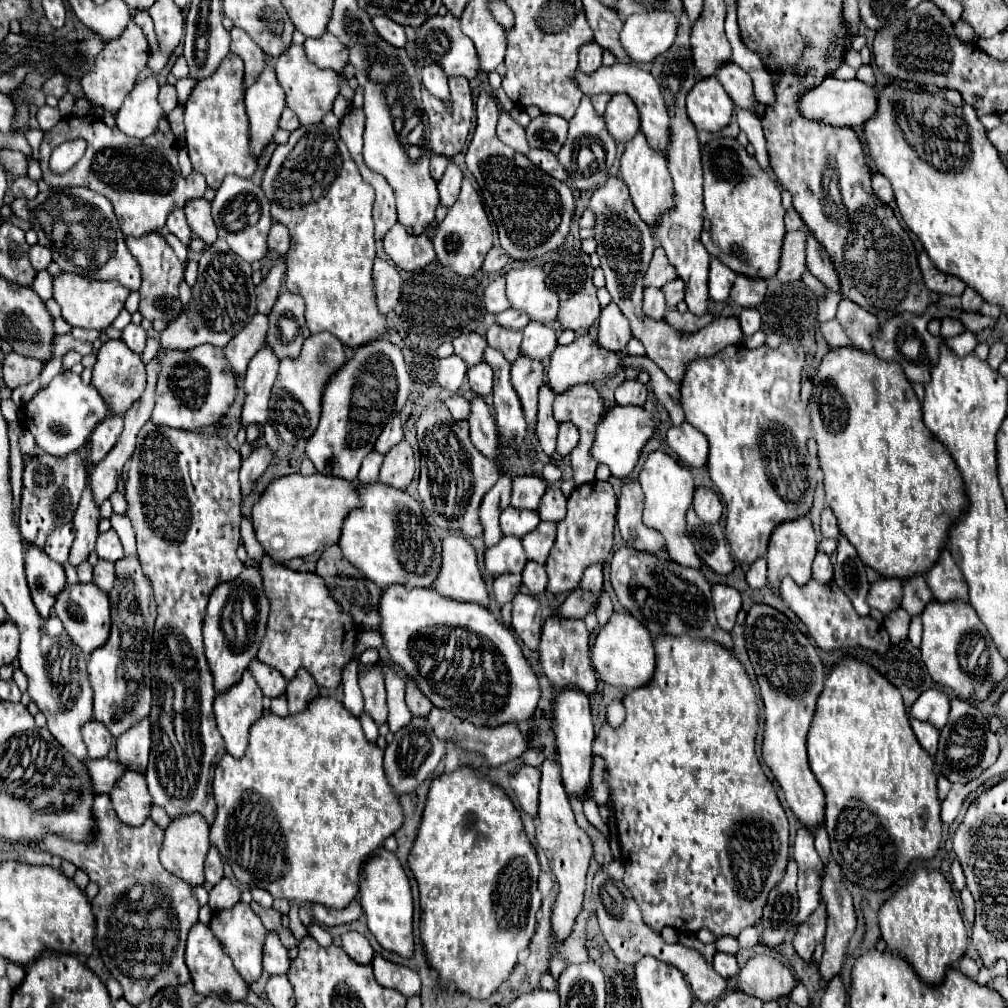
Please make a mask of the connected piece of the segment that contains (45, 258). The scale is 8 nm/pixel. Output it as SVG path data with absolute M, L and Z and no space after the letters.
M40 244L32 246L32 248L30 248L30 262L32 262L32 266L34 266L36 270L46 270L46 268L48 268L48 264L52 262L50 248L40 246Z

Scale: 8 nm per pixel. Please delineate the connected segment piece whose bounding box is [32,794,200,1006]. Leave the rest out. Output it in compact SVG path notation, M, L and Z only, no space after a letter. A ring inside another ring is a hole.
M98 794L94 798L94 818L98 834L92 846L46 836L38 846L32 846L32 850L48 850L72 862L100 886L98 896L92 900L100 956L108 972L124 988L124 1000L138 1006L142 1000L152 998L160 988L190 982L184 948L190 926L198 922L200 906L192 888L180 878L168 874L160 864L162 828L152 820L146 820L140 828L124 824L114 814L108 794ZM162 924L164 934L160 934Z

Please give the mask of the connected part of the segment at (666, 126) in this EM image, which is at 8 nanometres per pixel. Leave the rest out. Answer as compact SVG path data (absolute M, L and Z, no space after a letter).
M612 64L608 68L600 66L592 76L576 72L576 82L578 82L582 94L586 94L586 96L600 94L600 92L608 92L608 94L624 92L624 94L628 94L634 100L634 104L638 106L638 110L640 110L642 132L644 132L648 144L666 156L666 150L668 150L668 144L670 144L670 116L668 116L668 106L666 106L666 100L662 98L662 92L660 92L656 80L652 78L652 74L648 70L632 66L632 64Z

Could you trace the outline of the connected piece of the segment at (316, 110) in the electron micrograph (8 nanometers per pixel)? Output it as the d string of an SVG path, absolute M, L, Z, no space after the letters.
M292 44L274 66L280 86L286 92L286 106L298 114L300 124L320 124L322 118L332 110L338 96L338 74L332 70L322 70L314 66L304 52L304 46Z

